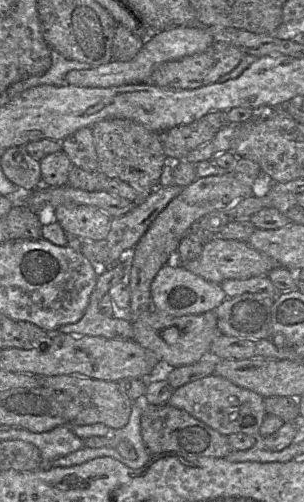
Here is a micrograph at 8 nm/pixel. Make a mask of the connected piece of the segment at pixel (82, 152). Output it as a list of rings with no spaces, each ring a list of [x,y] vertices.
[[[83,127],[67,136],[62,142],[62,150],[71,163],[84,171],[99,169],[98,156],[91,127]]]

